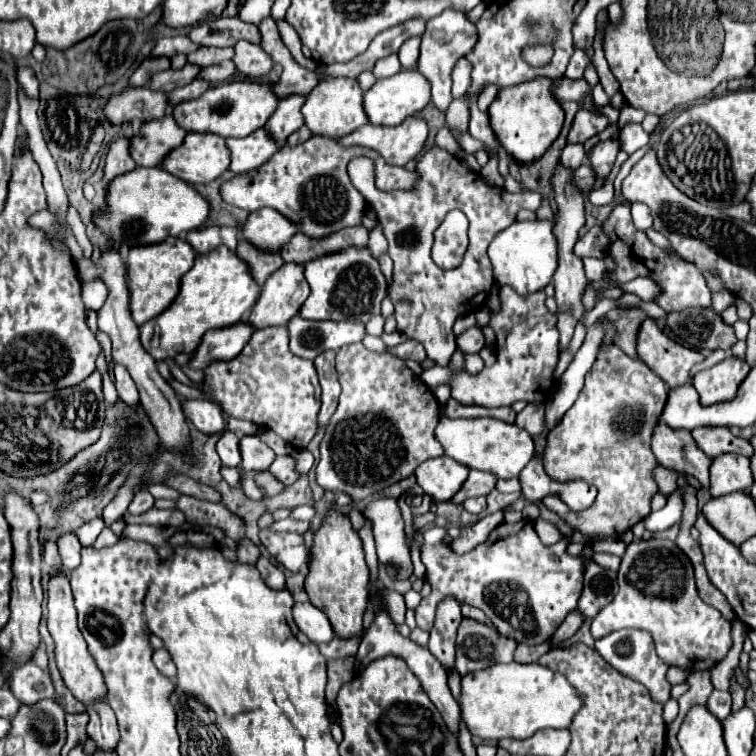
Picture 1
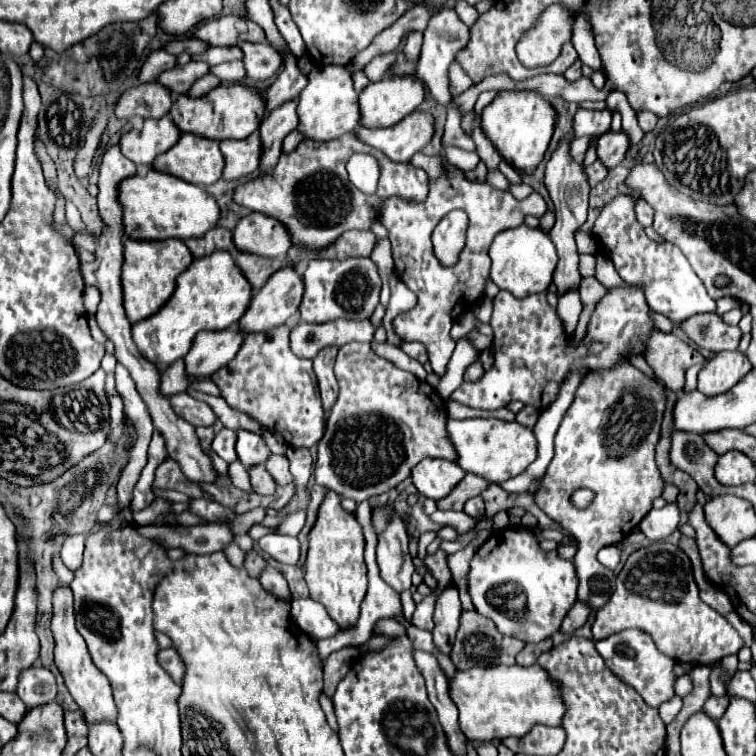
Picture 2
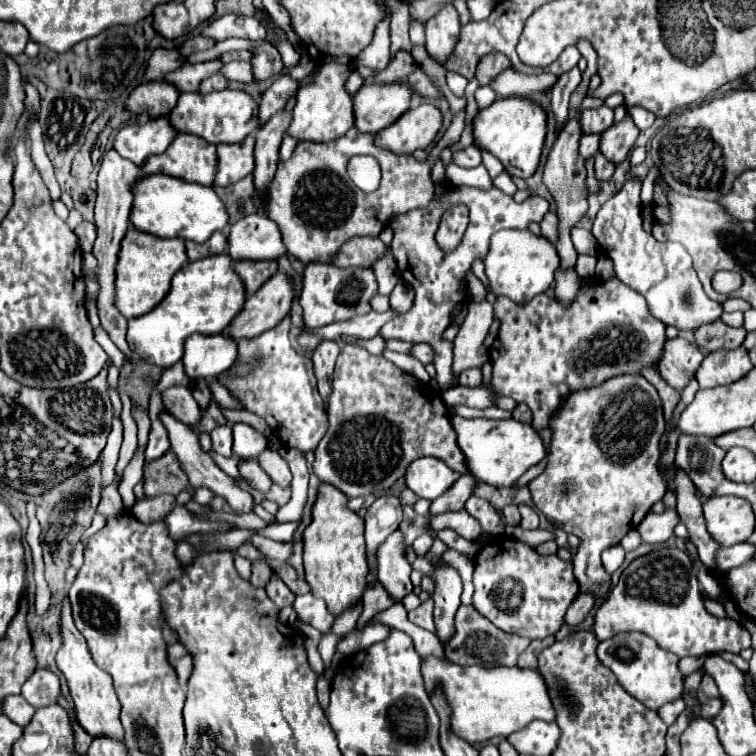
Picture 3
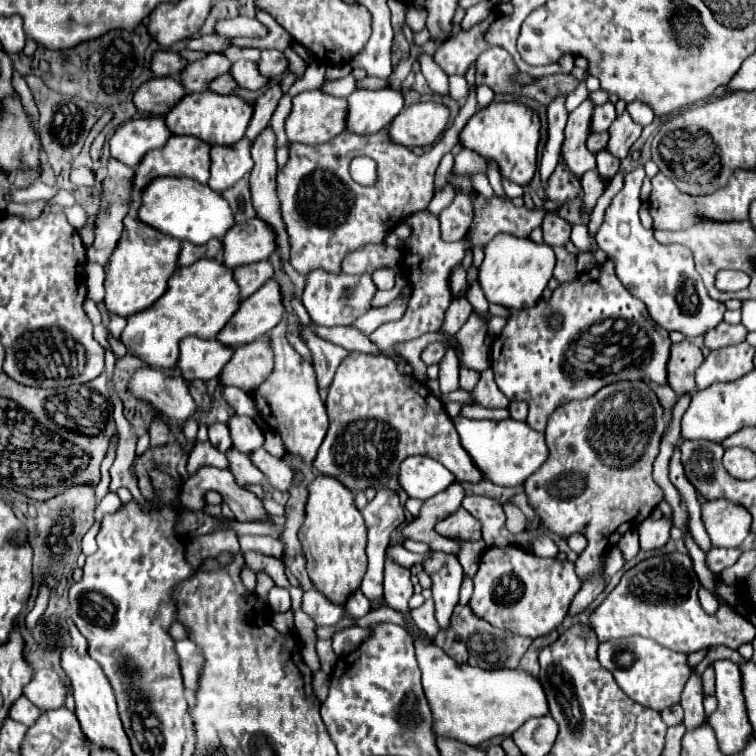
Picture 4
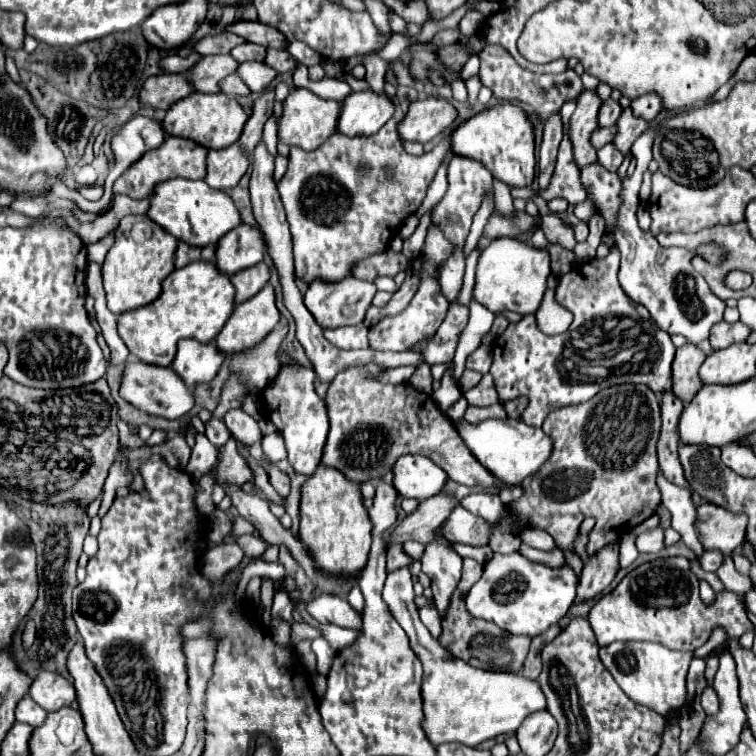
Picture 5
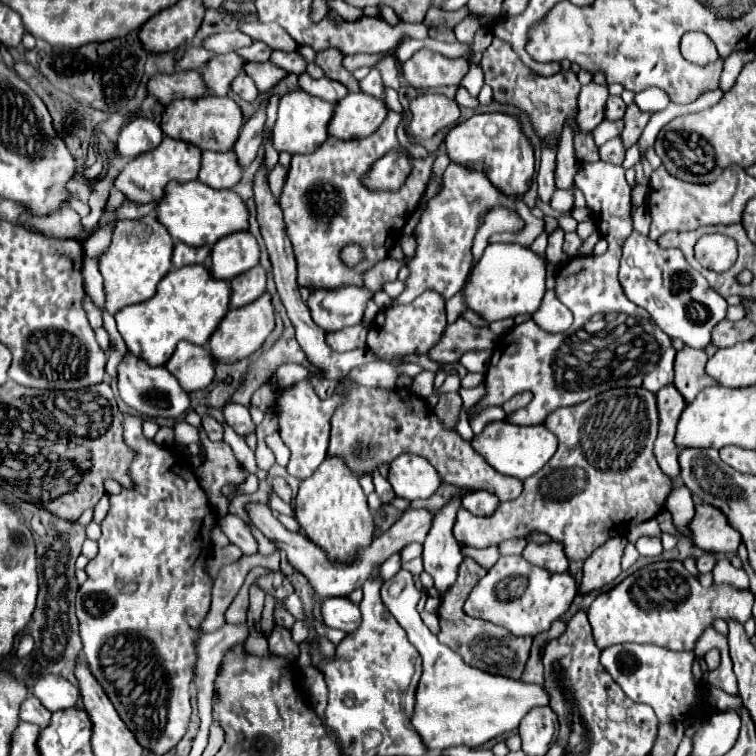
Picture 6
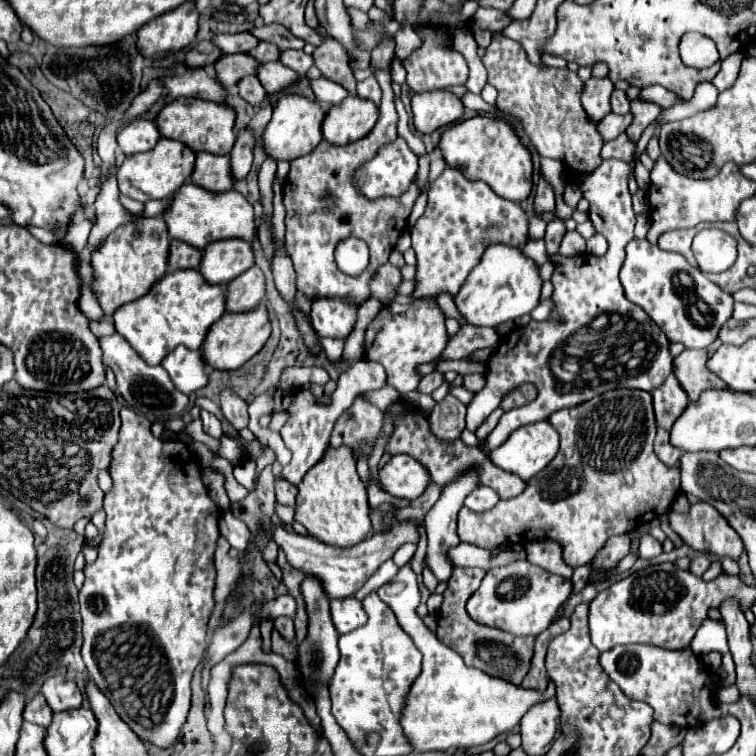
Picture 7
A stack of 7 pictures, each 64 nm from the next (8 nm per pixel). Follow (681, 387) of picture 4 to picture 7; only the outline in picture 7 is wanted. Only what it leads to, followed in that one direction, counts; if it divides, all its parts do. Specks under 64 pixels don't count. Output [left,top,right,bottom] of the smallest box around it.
[674,350,728,402]

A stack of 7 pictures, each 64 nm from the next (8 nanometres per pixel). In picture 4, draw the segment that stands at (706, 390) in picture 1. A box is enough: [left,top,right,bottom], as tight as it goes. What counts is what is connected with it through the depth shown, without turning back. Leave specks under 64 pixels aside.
[696,342,754,388]

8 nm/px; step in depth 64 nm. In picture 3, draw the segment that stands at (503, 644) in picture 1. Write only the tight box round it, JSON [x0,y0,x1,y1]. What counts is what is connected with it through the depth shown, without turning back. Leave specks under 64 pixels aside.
[446,606,530,668]

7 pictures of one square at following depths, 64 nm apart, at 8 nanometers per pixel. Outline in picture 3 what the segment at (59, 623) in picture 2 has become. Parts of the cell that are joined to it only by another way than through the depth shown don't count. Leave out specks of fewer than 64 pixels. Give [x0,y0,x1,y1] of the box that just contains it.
[56,596,124,740]

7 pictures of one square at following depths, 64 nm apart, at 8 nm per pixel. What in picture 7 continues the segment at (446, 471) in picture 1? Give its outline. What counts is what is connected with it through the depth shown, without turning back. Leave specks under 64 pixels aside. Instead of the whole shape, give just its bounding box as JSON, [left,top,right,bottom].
[380,454,432,500]

